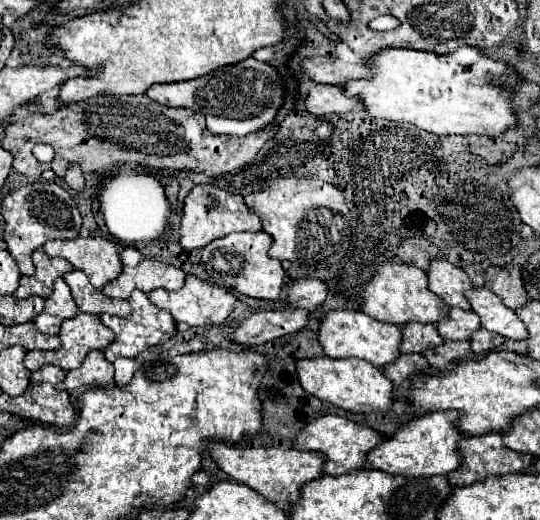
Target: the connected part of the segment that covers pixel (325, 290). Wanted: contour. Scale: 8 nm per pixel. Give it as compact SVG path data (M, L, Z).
M301 279L289 287L289 305L315 311L329 295L329 287L321 279Z

